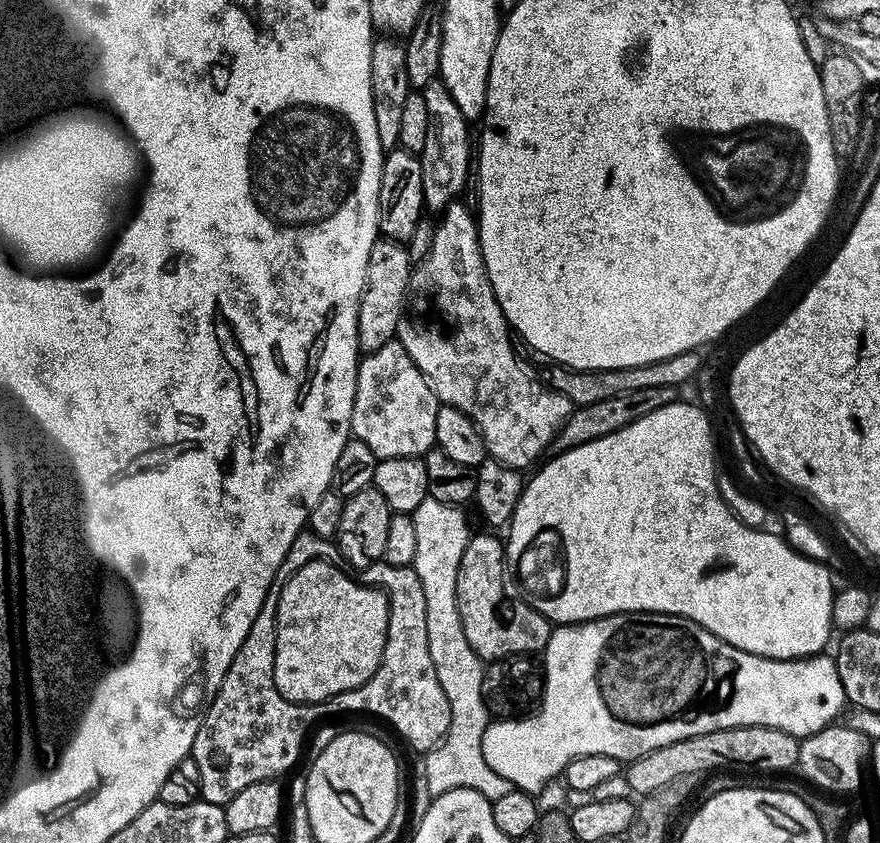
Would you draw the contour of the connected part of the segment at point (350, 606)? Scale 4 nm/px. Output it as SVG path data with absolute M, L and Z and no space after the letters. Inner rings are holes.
M311 560L302 566L302 570L295 572L285 584L278 589L276 601L276 649L274 650L274 662L272 663L272 677L276 683L278 694L286 698L291 704L323 704L325 700L332 700L338 694L360 688L378 670L378 666L384 657L386 650L386 634L390 622L390 610L388 609L388 595L380 591L379 587L369 586L367 583L359 584L351 580L340 568L335 568L332 560Z

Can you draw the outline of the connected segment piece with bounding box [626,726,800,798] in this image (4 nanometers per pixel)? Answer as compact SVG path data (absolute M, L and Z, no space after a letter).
M746 726L745 728L727 728L714 730L710 734L698 734L658 750L640 756L627 765L626 775L630 790L637 797L643 798L654 790L662 790L672 780L686 774L707 774L719 764L753 764L756 768L769 768L772 772L784 772L787 768L795 769L798 765L800 740L777 728L766 726Z

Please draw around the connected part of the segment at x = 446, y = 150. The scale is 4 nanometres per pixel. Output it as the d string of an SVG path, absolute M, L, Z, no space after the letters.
M439 82L422 88L422 95L428 111L428 129L426 146L418 153L422 166L422 190L424 207L431 210L443 210L457 199L468 180L468 124L469 121L458 110L454 98L444 91Z

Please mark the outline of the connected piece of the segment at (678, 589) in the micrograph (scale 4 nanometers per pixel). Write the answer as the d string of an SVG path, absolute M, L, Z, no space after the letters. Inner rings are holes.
M672 407L664 408L661 412L656 412L653 416L648 416L647 420L638 418L634 422L630 422L630 426L626 426L622 430L618 430L614 434L606 434L606 438L598 438L594 442L586 442L582 446L574 446L570 450L553 455L552 461L549 464L541 463L539 465L540 473L537 474L533 480L529 479L524 486L524 493L520 495L518 506L512 515L512 523L507 525L506 533L506 564L509 569L512 568L536 568L541 564L544 568L560 568L556 572L556 580L547 580L544 576L524 576L520 580L521 597L526 598L527 603L536 608L548 620L551 620L553 625L559 626L561 624L580 624L584 620L596 620L599 616L616 616L619 612L665 612L671 616L681 616L687 620L692 620L698 626L702 626L706 630L710 630L710 634L714 634L718 638L722 638L730 646L734 646L738 650L746 650L755 656L765 656L771 660L802 660L805 656L818 656L825 651L824 648L828 644L828 639L834 633L834 625L832 622L832 597L834 595L834 587L832 588L832 581L834 580L833 573L825 574L814 564L804 563L799 557L793 556L784 548L780 541L772 539L770 536L756 535L750 526L744 525L742 521L735 516L735 514L728 508L726 502L723 501L722 494L719 492L719 484L716 481L716 475L712 468L712 451L713 443L709 443L708 427L705 423L704 417L700 412L693 411L692 408L687 407Z

